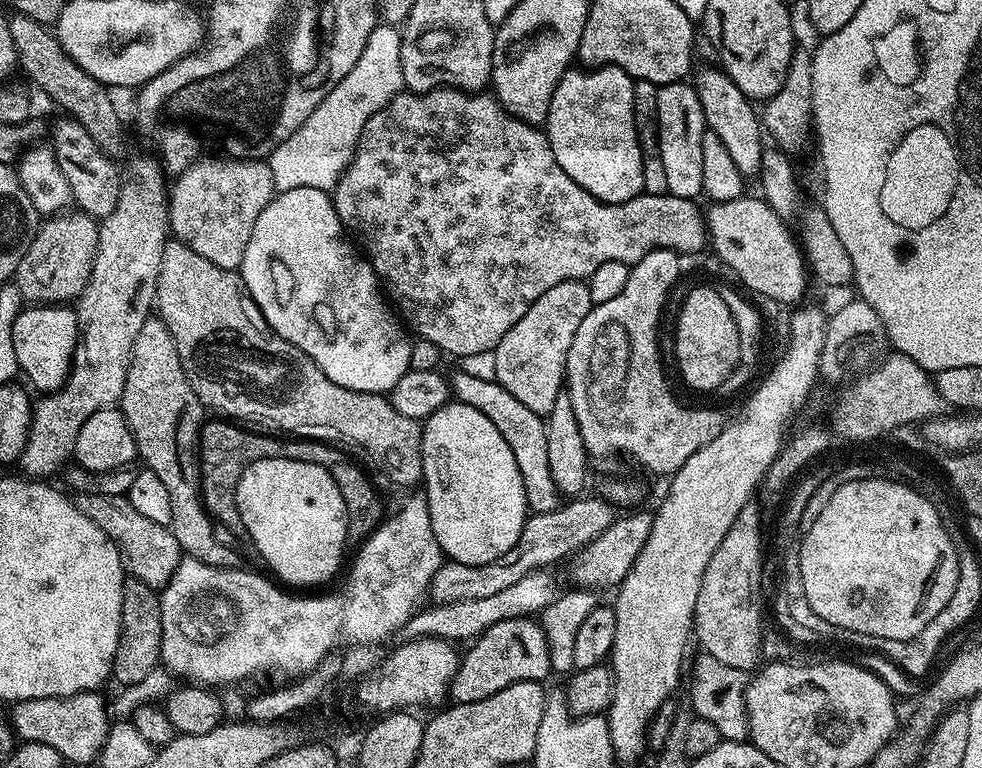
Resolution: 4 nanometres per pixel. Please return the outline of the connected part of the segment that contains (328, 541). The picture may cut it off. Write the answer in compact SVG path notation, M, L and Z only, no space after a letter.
M308 458L254 461L241 474L236 496L247 539L252 539L257 554L268 563L267 571L277 581L285 585L324 584L339 570L344 560L344 543L348 540L350 525L347 522L346 505L329 469L312 463Z

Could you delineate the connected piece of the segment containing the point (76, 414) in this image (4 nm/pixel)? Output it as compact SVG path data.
M136 156L128 164L128 172L126 168L126 176L132 181L121 183L120 193L118 194L118 202L114 206L114 210L108 216L103 217L99 221L100 233L98 234L98 250L94 258L94 270L90 272L90 282L86 282L84 293L79 296L78 303L75 305L76 322L78 325L78 335L76 338L76 352L72 355L72 371L68 373L66 382L62 387L54 393L44 394L35 401L32 410L32 424L29 426L28 441L25 448L22 450L18 459L19 471L28 478L52 478L56 471L59 470L62 464L67 465L73 459L76 451L76 443L78 442L78 430L82 430L82 426L86 426L86 418L90 418L90 414L98 414L98 410L110 408L119 405L120 395L126 386L126 374L130 370L130 362L132 361L132 347L134 346L134 338L138 338L138 330L142 330L142 326L150 318L148 311L153 311L156 303L156 283L158 282L158 270L162 266L162 254L164 253L164 245L170 239L170 229L168 226L168 194L169 189L164 188L165 169L162 167L161 161L156 160L152 156Z

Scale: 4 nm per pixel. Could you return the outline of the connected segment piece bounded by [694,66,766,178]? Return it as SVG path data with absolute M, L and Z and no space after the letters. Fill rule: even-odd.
M719 67L704 68L695 73L694 87L698 94L698 102L702 106L702 114L707 131L718 134L722 138L734 166L746 178L752 178L760 171L762 154L766 147L766 133L762 127L761 117L754 109L753 101L749 100L738 86Z

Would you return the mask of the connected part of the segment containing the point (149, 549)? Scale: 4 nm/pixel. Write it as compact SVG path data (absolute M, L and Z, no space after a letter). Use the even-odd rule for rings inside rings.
M81 492L78 503L82 514L93 520L116 544L125 573L146 582L146 586L157 590L163 589L182 559L180 546L169 525L150 522L150 518L138 514L138 510L130 506L127 495L107 496Z

